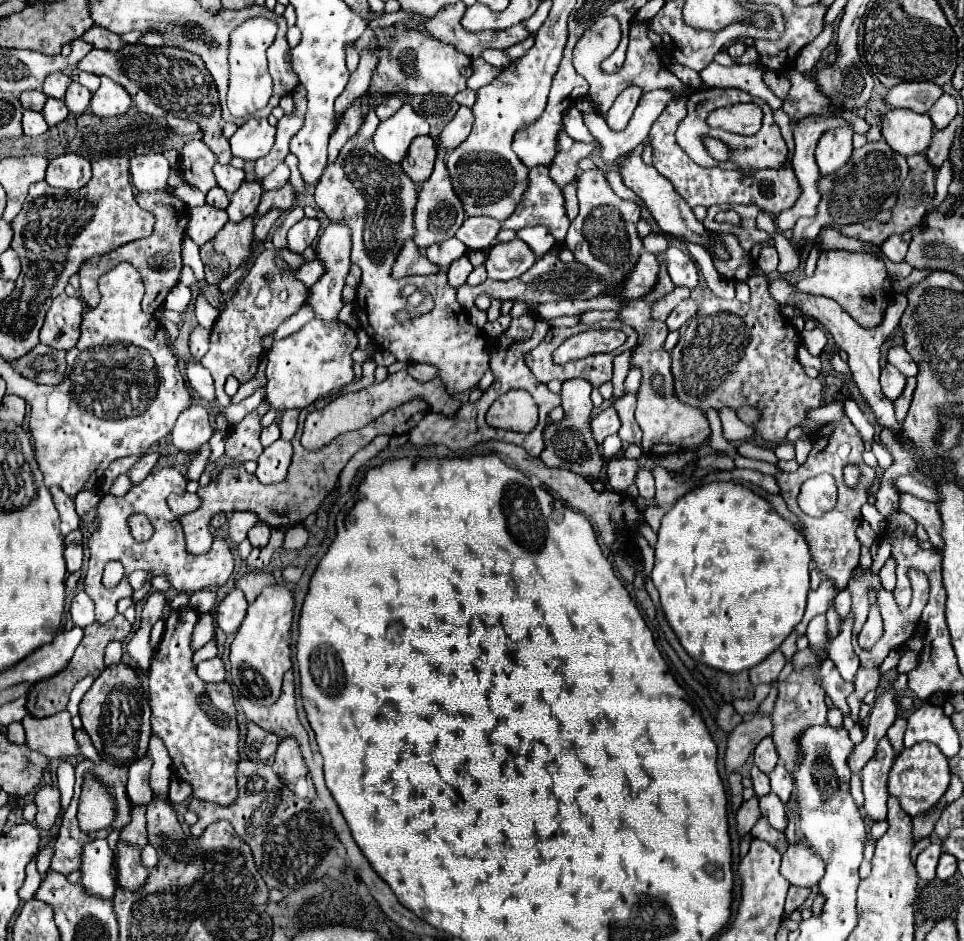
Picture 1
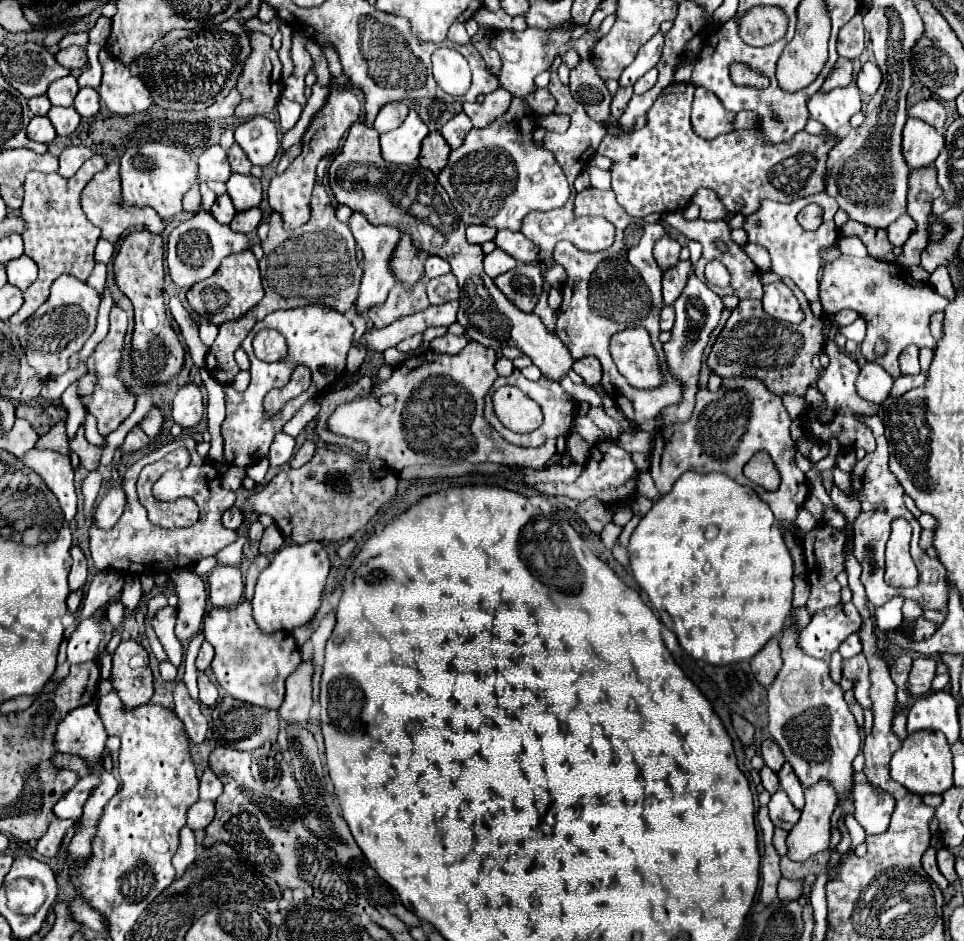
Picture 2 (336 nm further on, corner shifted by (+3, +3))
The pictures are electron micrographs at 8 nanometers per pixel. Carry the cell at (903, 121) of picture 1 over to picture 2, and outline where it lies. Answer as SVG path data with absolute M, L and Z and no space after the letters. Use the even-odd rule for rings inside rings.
M907 117L903 127L903 155L911 169L931 165L943 149L943 137L929 123Z

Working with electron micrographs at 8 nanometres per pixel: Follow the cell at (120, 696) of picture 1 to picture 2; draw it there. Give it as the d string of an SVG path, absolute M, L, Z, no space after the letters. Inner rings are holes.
M121 641L117 651L113 653L113 669L111 677L107 681L99 683L99 695L107 695L115 691L125 705L123 709L135 709L139 705L149 703L153 695L153 677L151 669L147 663L147 651L135 643L135 641ZM141 655L145 657L145 667L133 669L131 667L131 657Z

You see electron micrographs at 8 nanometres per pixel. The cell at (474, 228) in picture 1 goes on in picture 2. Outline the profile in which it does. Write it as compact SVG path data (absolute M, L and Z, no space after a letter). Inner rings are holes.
M469 225L467 227L467 241L481 245L485 241L495 239L495 233L497 233L497 229L487 227L487 225Z

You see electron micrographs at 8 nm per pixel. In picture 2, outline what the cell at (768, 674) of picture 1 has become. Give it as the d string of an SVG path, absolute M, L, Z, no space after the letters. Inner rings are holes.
M773 637L753 659L751 659L751 671L765 689L773 683L781 669L781 647L779 641Z

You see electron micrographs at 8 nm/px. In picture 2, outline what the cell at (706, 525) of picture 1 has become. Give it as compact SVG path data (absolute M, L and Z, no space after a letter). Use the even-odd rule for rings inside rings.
M687 471L681 479L675 481L673 489L663 495L659 501L653 503L651 511L639 521L637 529L633 531L629 539L629 561L631 561L631 571L639 587L649 595L649 601L653 607L659 611L661 623L671 629L677 635L679 645L695 659L701 659L705 663L714 666L729 665L729 663L739 663L739 661L749 661L757 651L763 649L763 645L781 633L783 623L791 611L791 599L793 599L793 561L791 555L785 547L783 533L779 529L771 529L775 523L775 517L765 501L757 497L757 493L751 487L739 485L735 481L729 481L729 477L721 473L695 473Z

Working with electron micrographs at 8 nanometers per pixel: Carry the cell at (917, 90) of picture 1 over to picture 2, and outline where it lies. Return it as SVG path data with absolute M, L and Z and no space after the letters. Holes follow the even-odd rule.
M867 61L867 63L861 67L855 83L857 83L857 87L861 89L861 93L865 93L865 95L877 93L879 85L881 85L881 69L877 67L877 63Z

